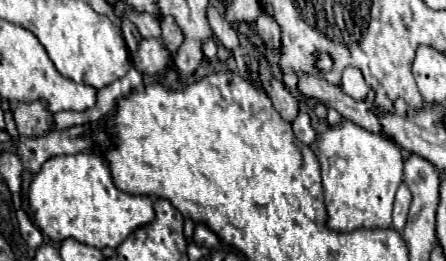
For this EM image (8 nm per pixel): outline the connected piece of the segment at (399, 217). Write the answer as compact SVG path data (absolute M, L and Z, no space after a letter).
M402 183L398 187L396 199L394 199L394 229L396 231L402 231L404 229L404 223L406 223L408 211L410 211L410 201L412 201L410 189L406 187L406 183Z

